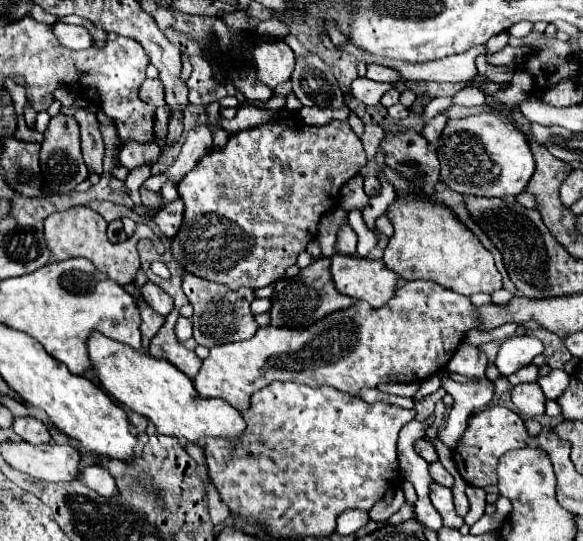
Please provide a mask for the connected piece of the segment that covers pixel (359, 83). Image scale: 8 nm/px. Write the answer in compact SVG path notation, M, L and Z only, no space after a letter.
M357 77L351 85L351 93L365 105L377 105L379 99L383 97L383 93L387 93L391 87L393 87L393 83L377 83L367 77Z

